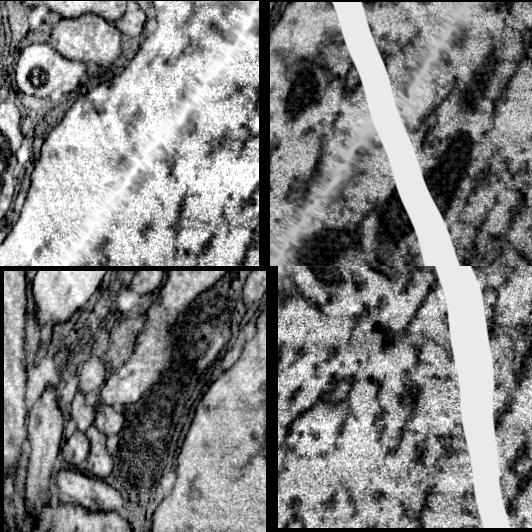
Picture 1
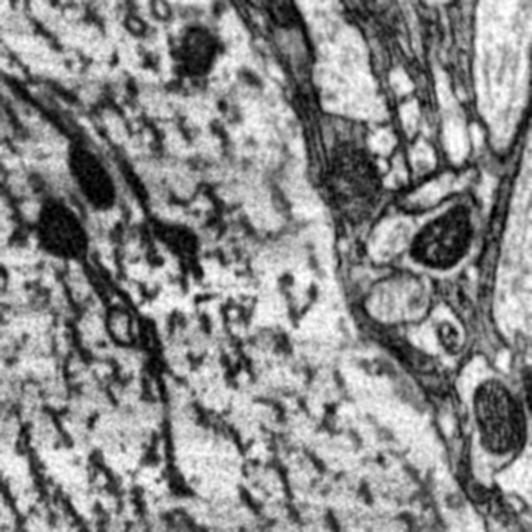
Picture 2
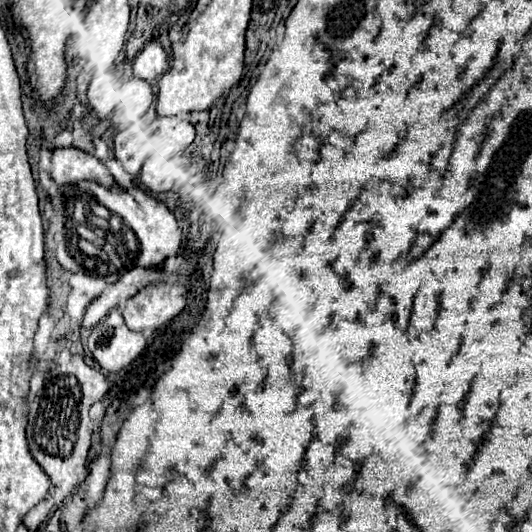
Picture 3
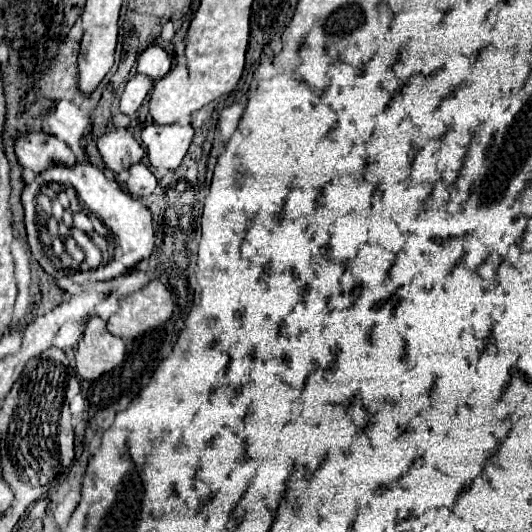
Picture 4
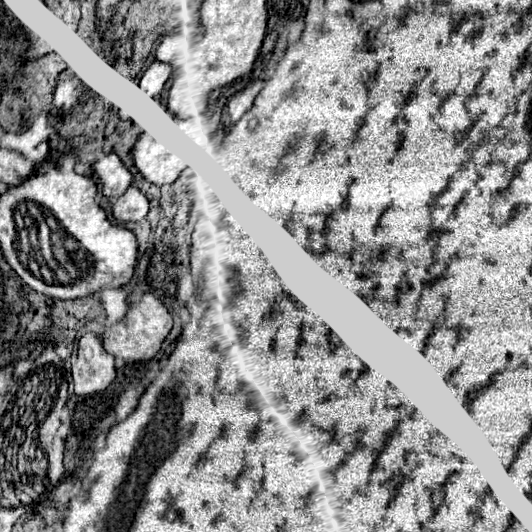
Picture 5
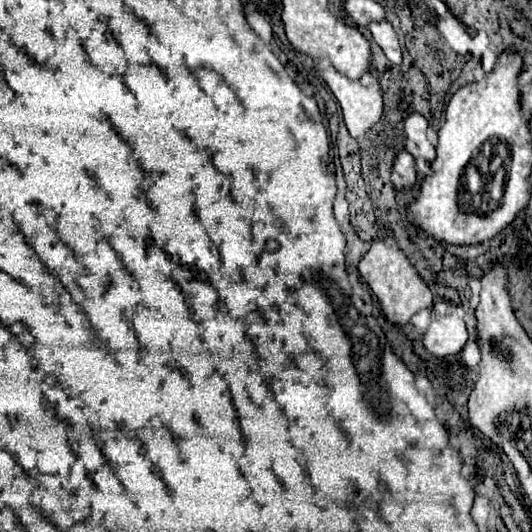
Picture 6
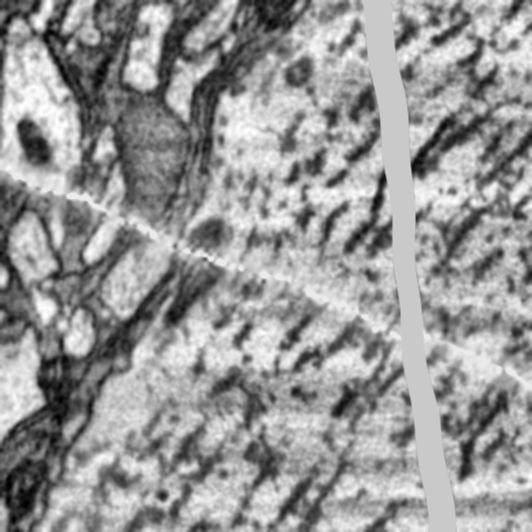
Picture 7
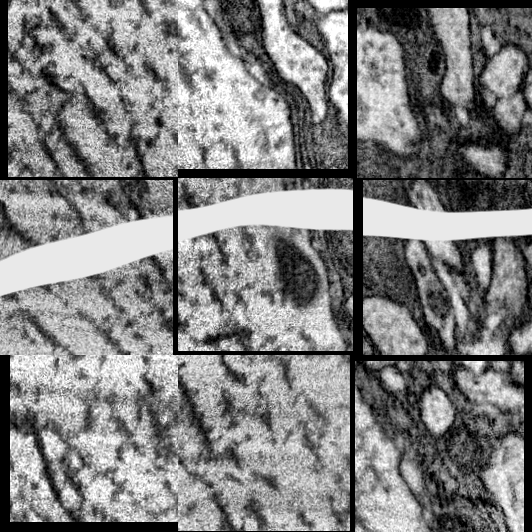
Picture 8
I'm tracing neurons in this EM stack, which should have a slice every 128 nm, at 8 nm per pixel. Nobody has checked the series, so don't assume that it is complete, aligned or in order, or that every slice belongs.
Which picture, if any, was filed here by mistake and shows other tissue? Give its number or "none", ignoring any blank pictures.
none

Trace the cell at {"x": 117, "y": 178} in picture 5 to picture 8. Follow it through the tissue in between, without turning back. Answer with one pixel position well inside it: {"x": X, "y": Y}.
{"x": 441, "y": 246}

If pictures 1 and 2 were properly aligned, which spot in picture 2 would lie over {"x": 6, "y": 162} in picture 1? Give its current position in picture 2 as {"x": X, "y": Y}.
{"x": 476, "y": 418}

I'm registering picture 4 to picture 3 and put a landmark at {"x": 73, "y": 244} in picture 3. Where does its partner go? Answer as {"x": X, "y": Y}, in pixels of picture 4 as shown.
{"x": 54, "y": 243}

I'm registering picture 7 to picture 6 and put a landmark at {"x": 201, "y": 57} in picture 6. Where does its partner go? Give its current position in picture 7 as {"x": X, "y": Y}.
{"x": 333, "y": 60}

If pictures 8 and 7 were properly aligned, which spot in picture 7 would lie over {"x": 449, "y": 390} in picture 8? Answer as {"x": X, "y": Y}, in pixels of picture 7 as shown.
{"x": 62, "y": 328}

